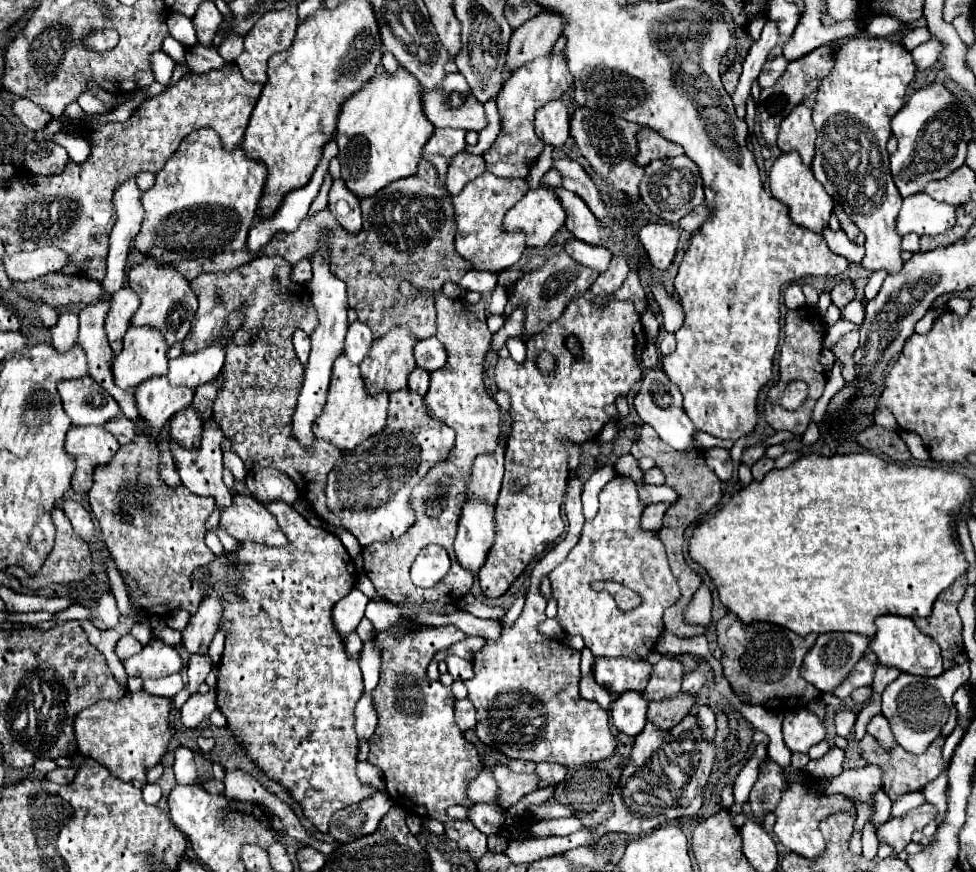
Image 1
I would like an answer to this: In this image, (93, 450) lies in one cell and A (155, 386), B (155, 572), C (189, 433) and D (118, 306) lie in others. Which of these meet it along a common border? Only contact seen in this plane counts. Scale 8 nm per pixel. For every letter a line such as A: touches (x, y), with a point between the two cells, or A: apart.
A: apart
B: touches (100, 466)
C: apart
D: apart

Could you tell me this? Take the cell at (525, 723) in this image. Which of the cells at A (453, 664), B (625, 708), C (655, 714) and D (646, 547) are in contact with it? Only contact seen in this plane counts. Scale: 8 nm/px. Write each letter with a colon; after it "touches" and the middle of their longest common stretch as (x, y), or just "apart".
A: touches (473, 671)
B: touches (610, 720)
C: apart
D: touches (569, 549)

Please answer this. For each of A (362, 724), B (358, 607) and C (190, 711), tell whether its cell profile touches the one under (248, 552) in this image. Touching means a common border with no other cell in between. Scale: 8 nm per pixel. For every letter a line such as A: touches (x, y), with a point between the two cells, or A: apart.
A: touches (355, 717)
B: touches (332, 612)
C: touches (216, 697)

